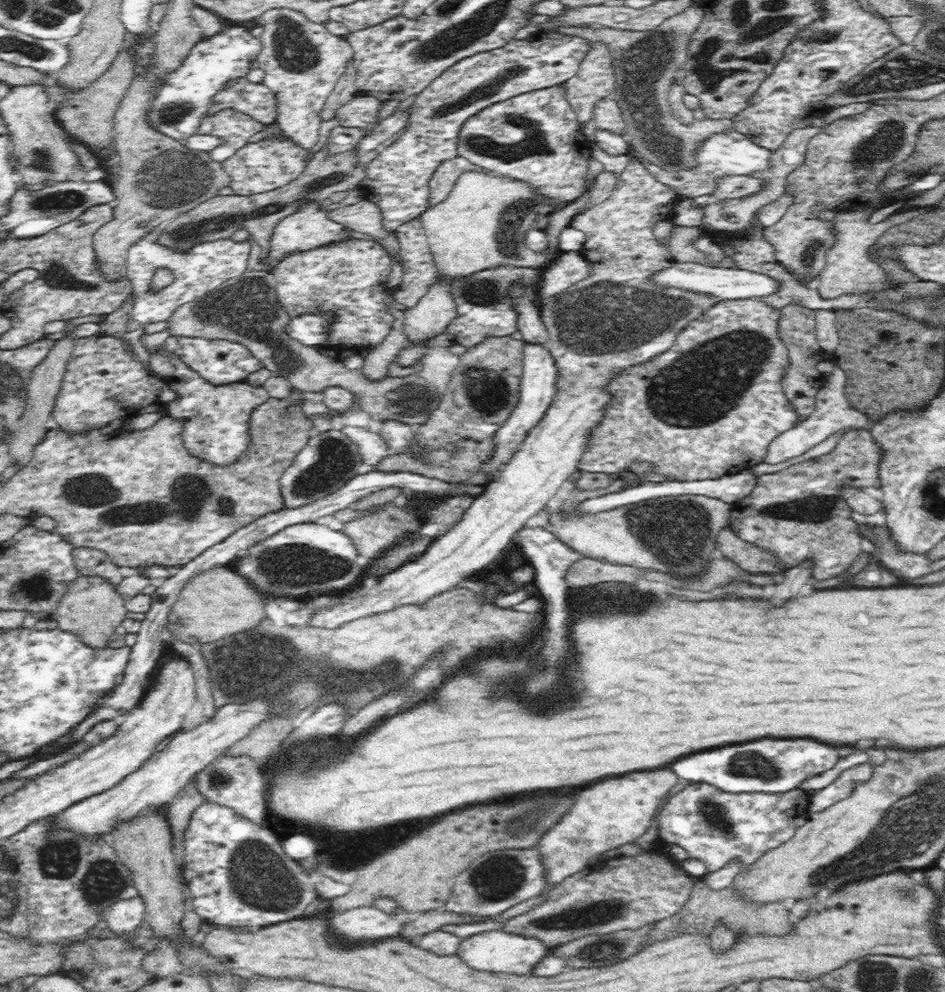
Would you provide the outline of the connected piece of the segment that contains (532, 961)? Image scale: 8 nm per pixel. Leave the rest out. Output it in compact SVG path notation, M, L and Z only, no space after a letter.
M486 930L486 932L472 934L464 938L458 948L458 956L476 970L494 972L494 974L518 974L518 976L526 976L530 968L540 964L550 954L552 954L552 948L546 948L542 940L536 940L534 936L524 936L524 934L510 934L504 930Z

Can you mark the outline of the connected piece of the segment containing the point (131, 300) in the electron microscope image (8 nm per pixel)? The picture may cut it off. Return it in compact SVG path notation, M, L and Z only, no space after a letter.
M130 292L128 298L126 298L116 310L112 310L108 316L102 318L100 328L102 328L102 336L122 340L124 346L126 346L126 352L130 352L130 356L136 358L134 348L130 346L128 340L124 340L124 334L126 334L126 332L132 332L132 330L136 328L136 324L134 324L134 316L132 316L134 306L136 306L136 294Z

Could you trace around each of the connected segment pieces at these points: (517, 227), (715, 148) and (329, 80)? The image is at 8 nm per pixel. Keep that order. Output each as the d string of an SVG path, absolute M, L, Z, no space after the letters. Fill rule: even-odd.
M468 172L458 178L452 196L444 204L420 216L422 226L428 236L432 260L436 266L436 282L432 282L422 298L412 308L404 312L404 336L410 346L404 346L396 356L394 364L408 370L428 358L430 348L424 346L426 340L448 334L448 326L458 318L458 300L452 294L456 282L476 276L484 270L496 268L536 268L544 270L550 260L546 256L538 258L526 244L526 234L536 230L534 216L550 214L552 202L540 198L528 184L512 178L494 178L490 174ZM538 198L538 200L536 200Z
M730 132L730 134L722 134L722 136L712 136L706 142L702 142L702 146L698 150L698 158L696 158L698 160L698 168L694 168L694 170L668 172L664 168L658 168L654 164L650 164L642 156L638 156L632 148L630 148L628 154L636 156L648 168L648 172L652 172L660 182L664 182L670 188L674 188L682 198L692 198L692 200L700 198L704 194L716 194L718 192L718 184L720 184L722 178L768 174L772 170L772 156L774 156L772 150L752 142L746 134L738 134L738 132Z
M270 10L256 20L264 28L262 54L256 60L266 76L264 84L276 98L276 126L296 148L316 150L322 128L322 110L334 92L334 86L344 76L346 66L354 60L352 44L342 36L332 36L324 24L310 22L294 10Z

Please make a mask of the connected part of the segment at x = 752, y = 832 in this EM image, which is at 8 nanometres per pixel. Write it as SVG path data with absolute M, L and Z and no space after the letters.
M686 784L682 792L668 798L668 802L658 812L658 838L666 844L680 846L686 850L692 858L698 858L706 864L710 872L716 872L724 868L732 858L740 858L744 866L756 862L762 854L768 850L774 850L782 846L784 842L792 840L796 830L806 824L808 820L808 808L810 808L810 794L806 790L790 790L786 794L732 794L724 792L710 784Z

